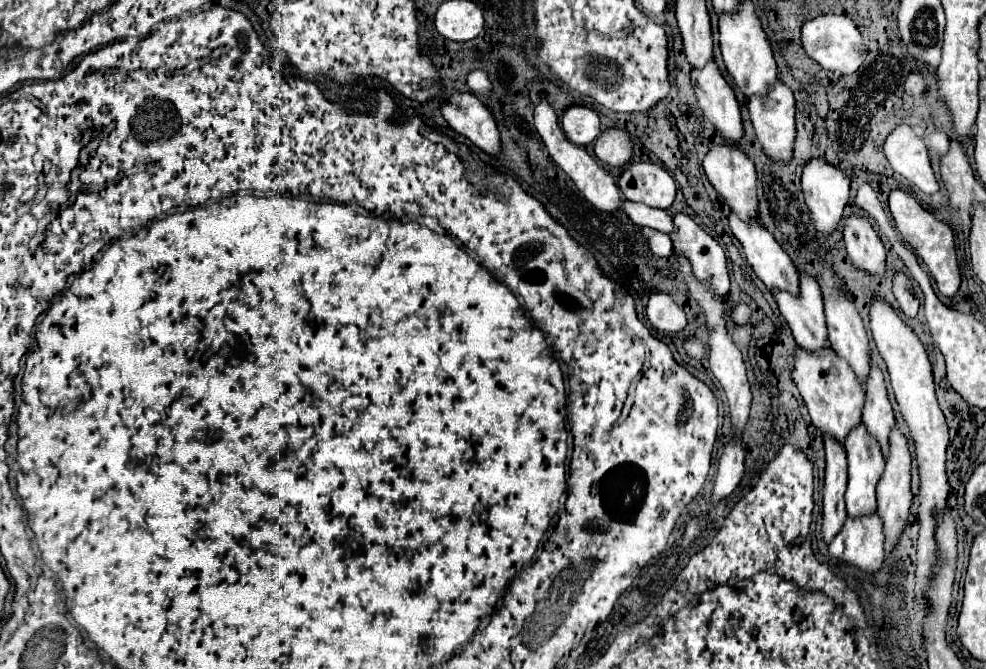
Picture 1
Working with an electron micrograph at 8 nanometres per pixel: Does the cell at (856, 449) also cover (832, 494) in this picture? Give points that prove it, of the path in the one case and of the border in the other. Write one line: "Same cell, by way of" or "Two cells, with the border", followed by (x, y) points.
Two cells, with the border (842, 443), (846, 452), (846, 459), (848, 464), (848, 484), (844, 495), (848, 515)

